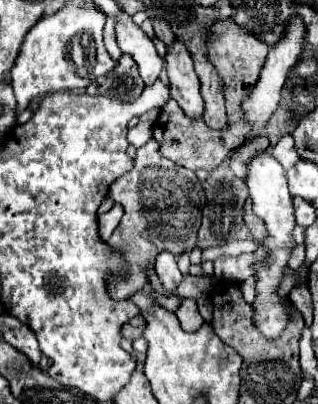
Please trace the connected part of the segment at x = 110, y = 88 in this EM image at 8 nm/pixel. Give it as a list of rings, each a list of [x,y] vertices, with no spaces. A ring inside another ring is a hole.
[[[123,54],[117,60],[115,68],[107,76],[93,82],[87,88],[87,92],[89,94],[105,94],[105,96],[111,96],[111,98],[117,98],[123,102],[131,102],[131,100],[139,98],[143,88],[145,88],[145,84],[137,72],[135,60],[129,54]]]

